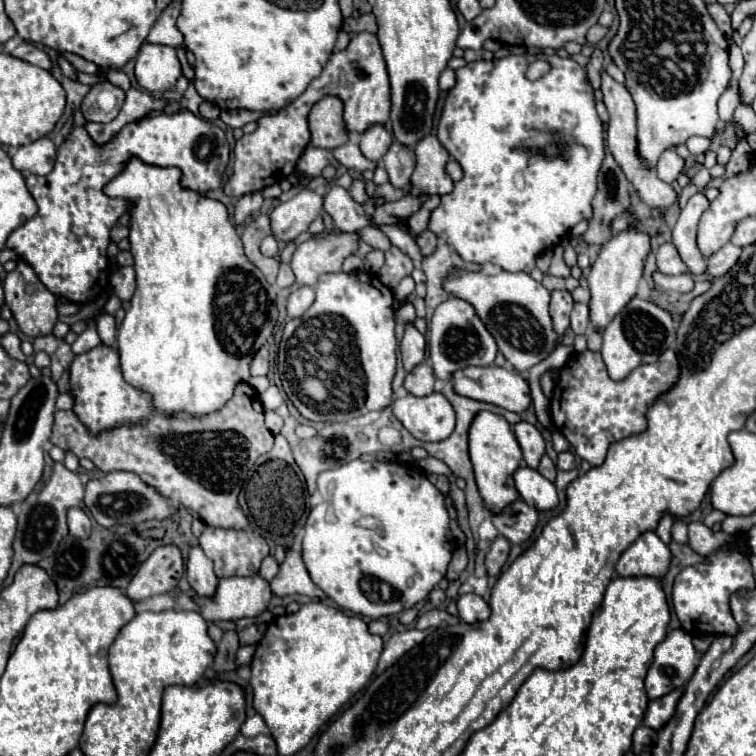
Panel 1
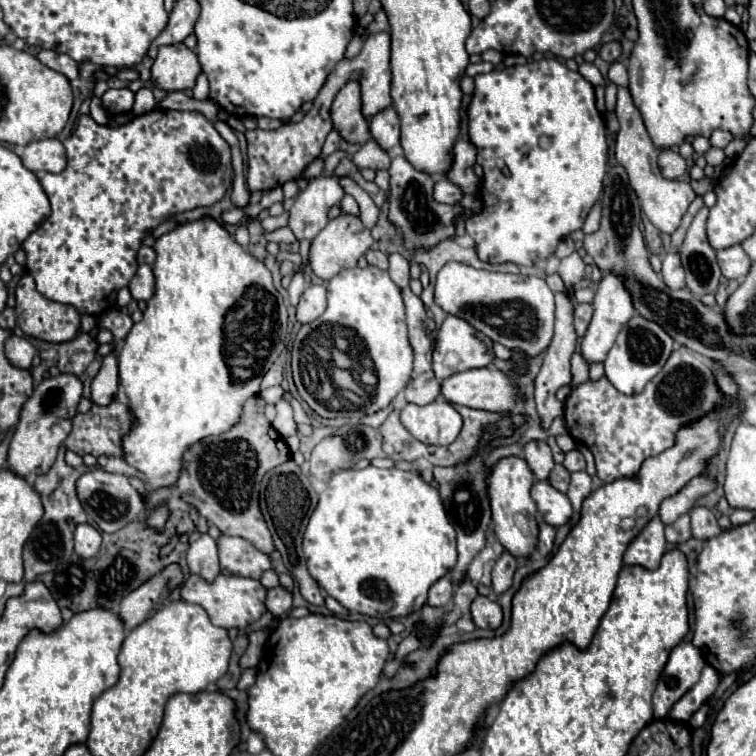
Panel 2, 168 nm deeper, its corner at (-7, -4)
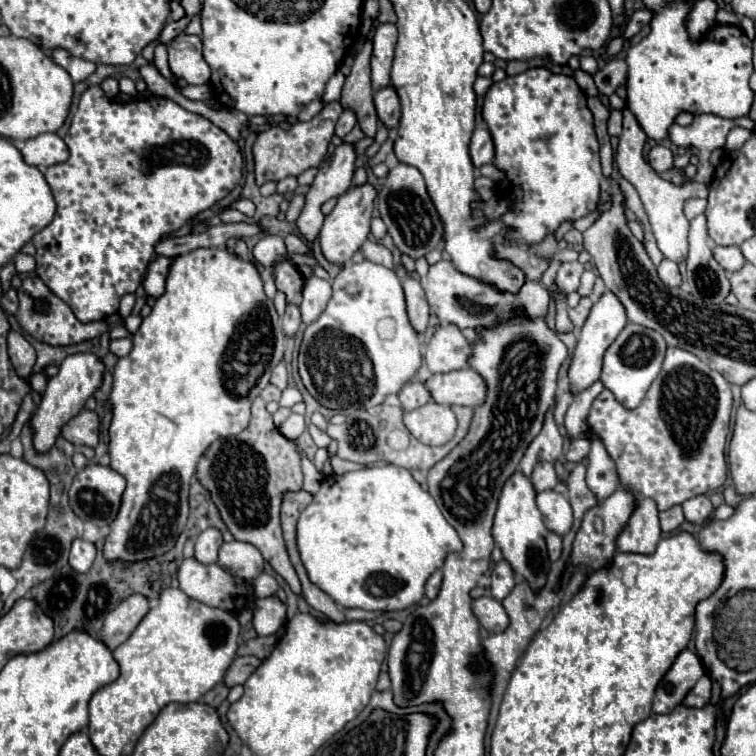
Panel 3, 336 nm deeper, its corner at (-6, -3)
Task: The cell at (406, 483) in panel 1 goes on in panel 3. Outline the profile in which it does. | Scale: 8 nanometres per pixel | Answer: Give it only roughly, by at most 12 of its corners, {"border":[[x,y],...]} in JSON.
{"border":[[391,464],[327,476],[297,522],[341,608],[417,604],[463,548]]}

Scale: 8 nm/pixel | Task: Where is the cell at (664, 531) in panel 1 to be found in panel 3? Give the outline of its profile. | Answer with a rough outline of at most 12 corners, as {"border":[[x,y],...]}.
{"border":[[669,346],[641,406],[589,426],[621,484],[667,510],[723,486],[733,396]]}

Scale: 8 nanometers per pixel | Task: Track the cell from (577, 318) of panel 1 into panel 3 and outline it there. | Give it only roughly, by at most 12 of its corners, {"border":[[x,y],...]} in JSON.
{"border":[[581,298],[575,308],[569,308],[569,318],[575,324],[575,332],[591,312],[593,300]]}

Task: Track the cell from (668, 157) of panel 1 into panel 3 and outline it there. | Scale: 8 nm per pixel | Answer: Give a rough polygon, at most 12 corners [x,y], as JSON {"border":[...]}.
{"border":[[657,144],[649,150],[647,162],[655,172],[673,166],[669,148]]}

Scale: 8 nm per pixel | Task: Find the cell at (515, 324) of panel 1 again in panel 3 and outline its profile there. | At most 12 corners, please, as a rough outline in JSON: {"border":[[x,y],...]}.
{"border":[[439,260],[423,280],[429,308],[461,330],[491,328],[525,308],[545,316],[549,292],[527,280],[499,292]]}

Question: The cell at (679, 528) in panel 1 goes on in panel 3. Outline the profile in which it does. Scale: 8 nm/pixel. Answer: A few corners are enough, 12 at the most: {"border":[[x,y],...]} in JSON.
{"border":[[681,506],[659,512],[661,530],[673,532],[681,526]]}

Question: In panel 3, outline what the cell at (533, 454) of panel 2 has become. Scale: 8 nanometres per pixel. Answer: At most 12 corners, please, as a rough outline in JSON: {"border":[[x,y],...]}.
{"border":[[539,462],[531,484],[537,492],[553,490],[557,474],[551,462]]}

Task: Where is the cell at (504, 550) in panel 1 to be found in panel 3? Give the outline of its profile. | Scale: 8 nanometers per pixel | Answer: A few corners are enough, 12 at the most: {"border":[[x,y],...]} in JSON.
{"border":[[507,560],[491,572],[491,596],[503,600],[515,586],[515,574]]}

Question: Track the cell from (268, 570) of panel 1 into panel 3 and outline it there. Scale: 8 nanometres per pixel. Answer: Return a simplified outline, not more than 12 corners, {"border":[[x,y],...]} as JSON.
{"border":[[261,572],[253,582],[255,598],[275,596],[279,584]]}

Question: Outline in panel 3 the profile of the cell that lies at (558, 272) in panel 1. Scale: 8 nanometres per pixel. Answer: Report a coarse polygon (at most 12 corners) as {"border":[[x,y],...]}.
{"border":[[557,296],[557,332],[573,332],[565,296]]}

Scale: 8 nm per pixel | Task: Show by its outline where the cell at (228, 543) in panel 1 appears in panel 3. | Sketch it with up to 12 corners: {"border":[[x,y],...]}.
{"border":[[225,542],[217,564],[253,580],[263,572],[261,552],[247,542]]}

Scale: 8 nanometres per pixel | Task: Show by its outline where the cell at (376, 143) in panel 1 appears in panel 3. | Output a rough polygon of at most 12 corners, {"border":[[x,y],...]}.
{"border":[[393,86],[375,92],[379,120],[387,128],[399,124],[399,96]]}

